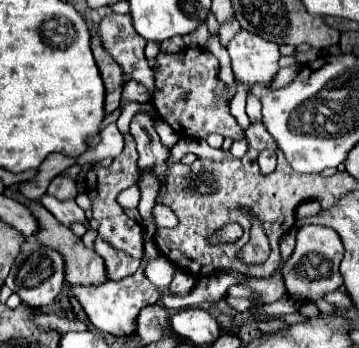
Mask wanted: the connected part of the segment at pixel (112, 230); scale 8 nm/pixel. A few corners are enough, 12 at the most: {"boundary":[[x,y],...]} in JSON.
{"boundary":[[135,139],[85,181],[97,233],[143,257],[143,227],[117,203],[137,183]]}

